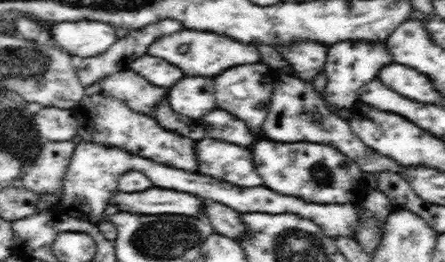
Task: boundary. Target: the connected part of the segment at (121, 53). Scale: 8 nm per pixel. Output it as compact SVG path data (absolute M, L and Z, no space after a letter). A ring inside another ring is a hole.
M165 19L146 25L145 29L129 30L126 36L119 38L107 53L89 58L72 56L80 84L84 88L89 87L111 73L129 69L129 63L147 53L151 43L175 31L181 31L181 23Z

